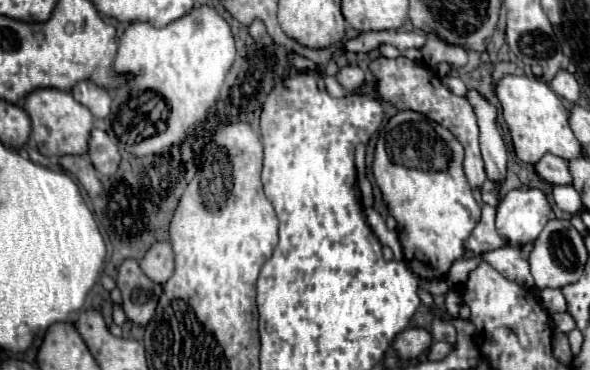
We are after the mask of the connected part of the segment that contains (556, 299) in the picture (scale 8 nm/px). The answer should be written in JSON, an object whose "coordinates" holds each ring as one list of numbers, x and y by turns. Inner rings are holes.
{"coordinates":[[551,289,551,291,539,291,539,295,541,295,541,301,543,301,549,315,567,311,567,299,563,297,563,291]]}

